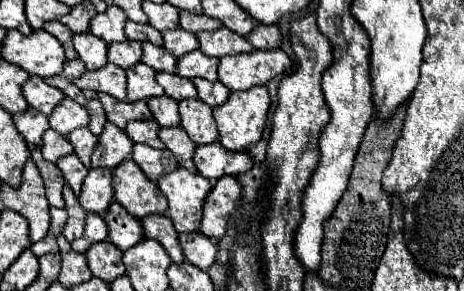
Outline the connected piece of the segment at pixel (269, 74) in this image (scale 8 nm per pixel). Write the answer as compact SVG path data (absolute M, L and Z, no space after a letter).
M282 48L270 52L250 52L224 56L218 64L218 80L230 90L248 90L258 84L266 84L270 78L284 74L292 68L290 56Z

